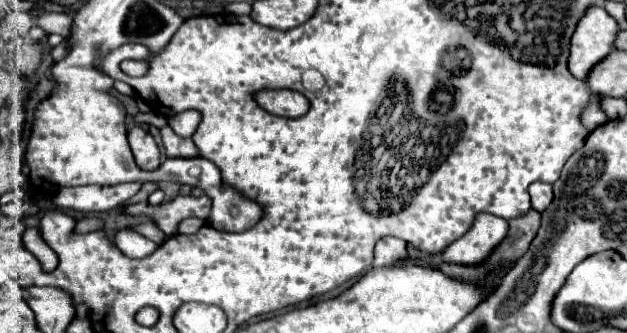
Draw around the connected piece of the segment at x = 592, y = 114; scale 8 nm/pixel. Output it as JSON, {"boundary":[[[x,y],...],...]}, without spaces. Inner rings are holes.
{"boundary":[[[592,96],[592,104],[588,106],[588,110],[584,110],[584,114],[582,114],[582,120],[586,122],[588,130],[594,130],[598,124],[606,122],[606,116],[604,116],[604,112],[598,108],[598,98],[596,98],[596,96]]]}

